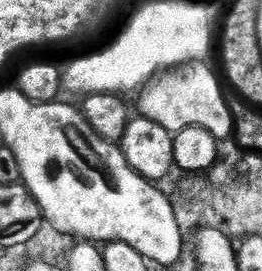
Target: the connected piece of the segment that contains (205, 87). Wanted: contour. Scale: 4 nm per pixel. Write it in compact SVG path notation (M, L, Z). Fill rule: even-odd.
M186 62L164 69L152 77L144 85L149 96L157 98L157 116L169 116L171 133L178 132L191 126L199 126L203 130L211 130L211 134L218 142L228 141L233 135L233 114L230 101L225 101L221 93L222 81L218 73L198 62ZM217 76L218 80L217 81ZM221 83L221 84L220 84Z

